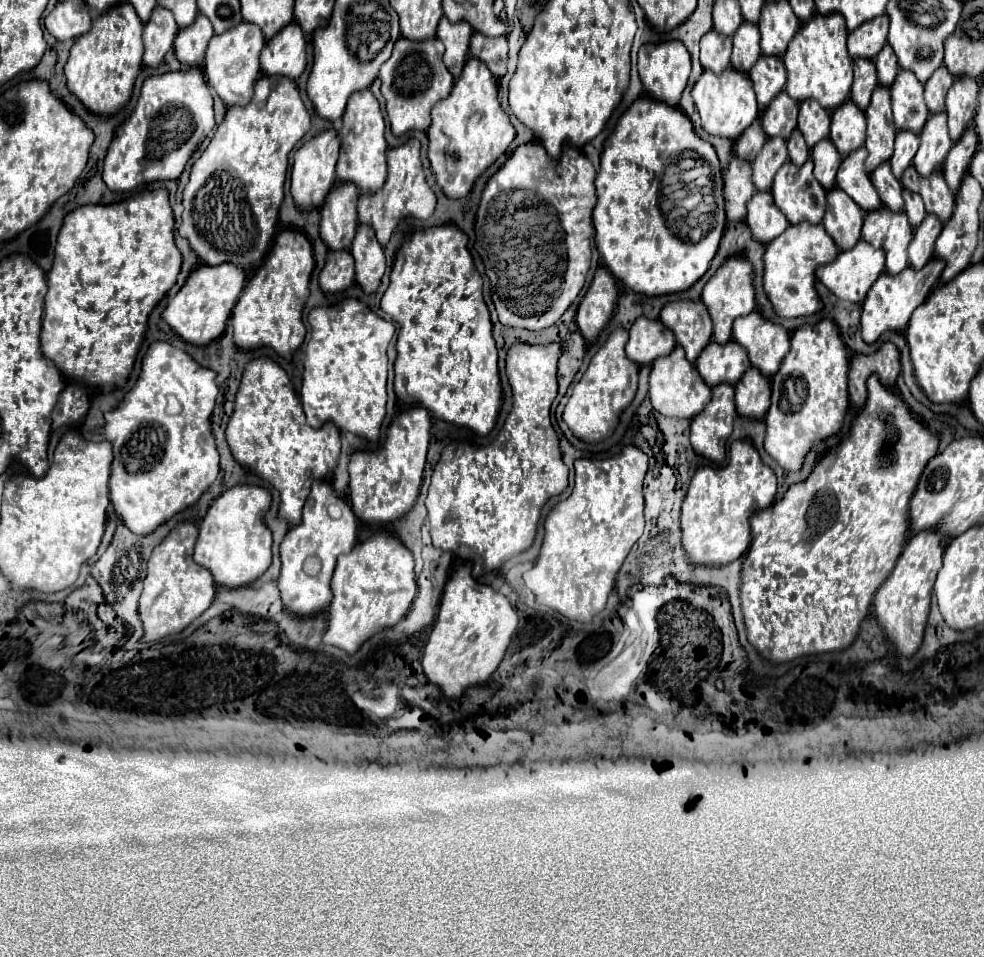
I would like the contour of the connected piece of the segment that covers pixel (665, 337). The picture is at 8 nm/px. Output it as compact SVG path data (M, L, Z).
M639 317L629 329L629 341L625 353L639 365L653 363L657 357L669 355L675 347L673 333L661 323L647 317Z

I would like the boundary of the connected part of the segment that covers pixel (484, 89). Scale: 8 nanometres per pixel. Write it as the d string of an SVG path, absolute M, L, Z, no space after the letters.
M469 57L465 61L465 69L461 73L461 77L457 79L457 83L453 85L449 97L445 97L443 101L439 101L433 109L431 109L431 127L427 129L427 137L429 137L429 161L431 161L431 169L435 175L437 185L443 189L443 193L451 199L461 199L465 197L475 179L489 167L493 165L511 145L511 141L515 139L515 129L509 121L509 115L501 109L499 99L497 99L497 79L489 73L487 65L479 59Z

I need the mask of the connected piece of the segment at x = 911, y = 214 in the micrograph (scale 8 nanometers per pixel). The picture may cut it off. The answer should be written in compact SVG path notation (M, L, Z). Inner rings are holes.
M903 189L903 199L905 199L905 213L909 217L909 223L913 229L917 229L923 221L923 217L927 215L925 207L923 207L923 201L921 201L921 195L919 193L913 193L909 189Z

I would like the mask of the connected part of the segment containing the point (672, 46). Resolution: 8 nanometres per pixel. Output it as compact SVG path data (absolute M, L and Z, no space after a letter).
M661 41L661 43L647 43L639 49L639 77L647 93L655 99L665 101L667 105L677 105L681 99L683 89L687 87L687 79L691 73L691 57L689 51L681 41Z

